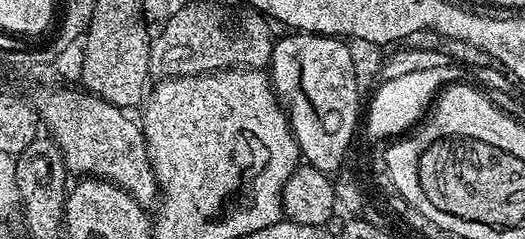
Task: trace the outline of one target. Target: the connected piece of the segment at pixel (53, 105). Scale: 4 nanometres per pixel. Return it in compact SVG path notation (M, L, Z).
M52 87L44 91L38 104L38 121L41 126L48 128L47 136L55 142L61 151L65 167L69 174L77 178L98 177L101 181L114 183L119 189L125 189L127 193L136 199L139 205L148 207L157 200L156 176L152 170L152 164L148 158L148 148L144 142L144 135L140 132L139 124L127 117L129 115L123 108L114 106L100 97L92 96L85 91L62 89Z

